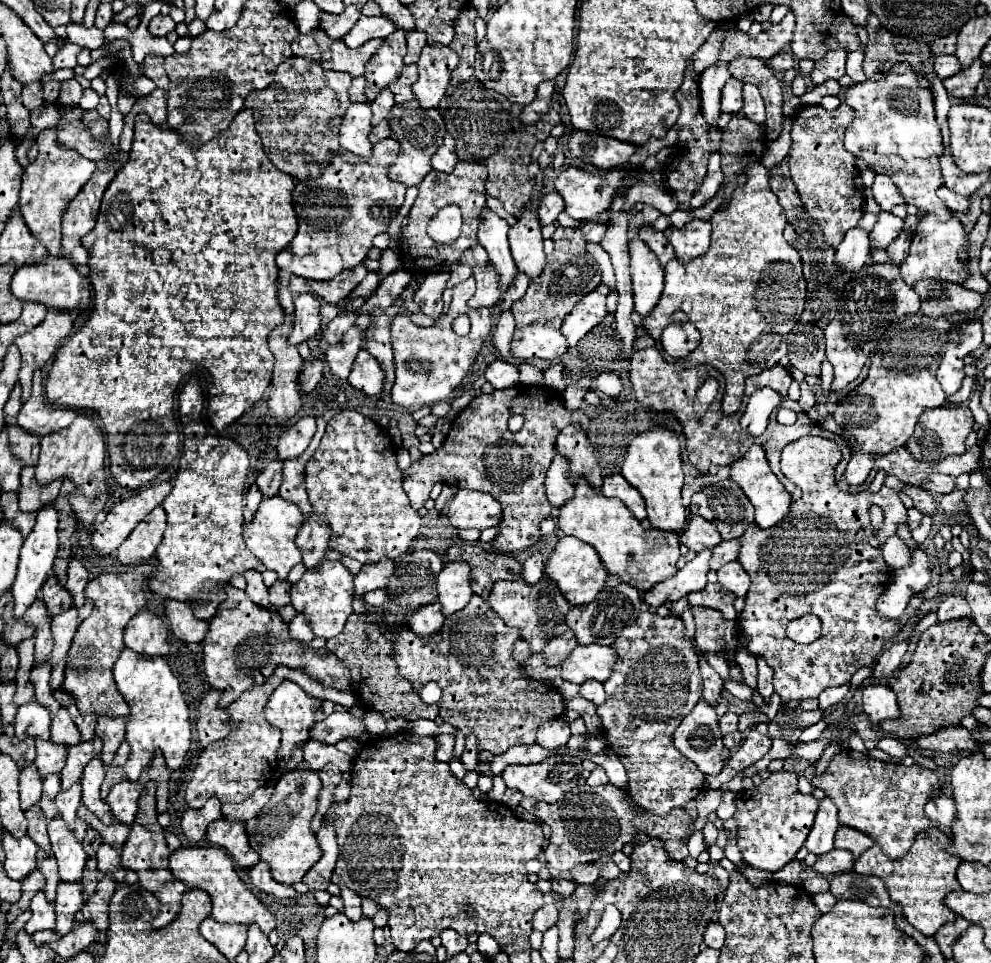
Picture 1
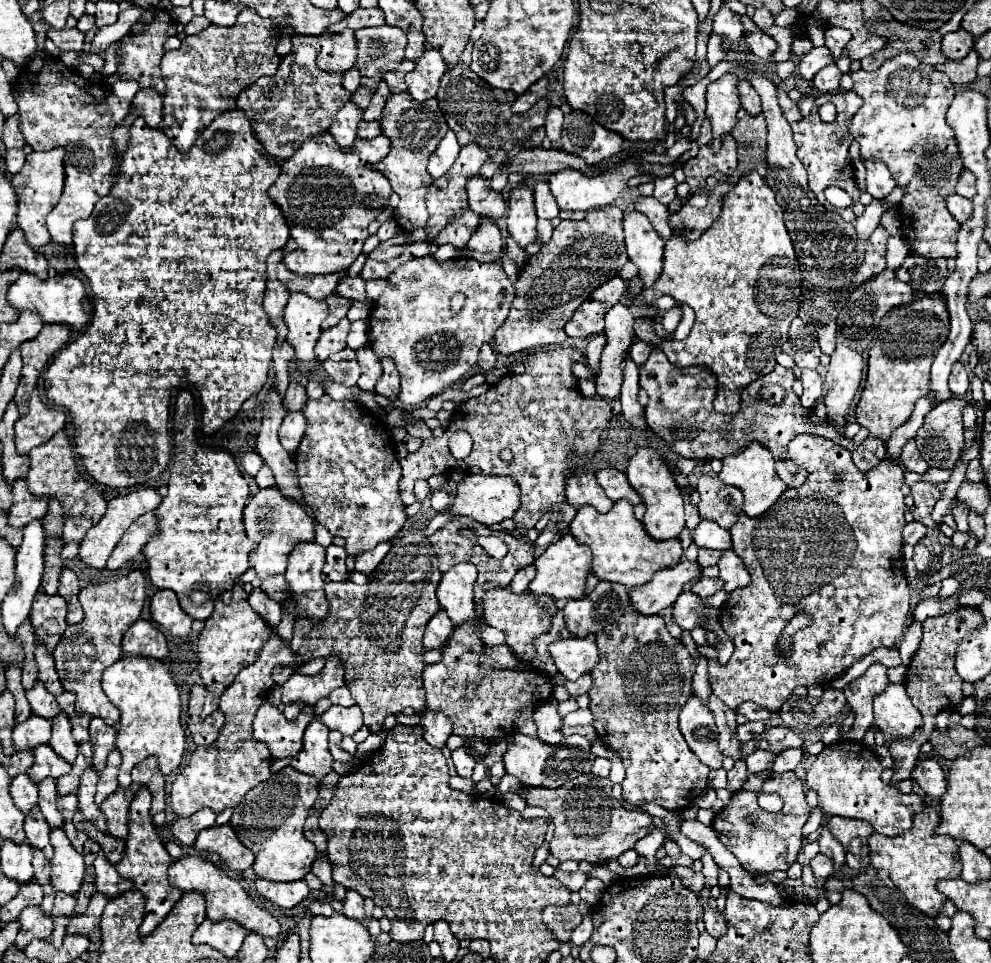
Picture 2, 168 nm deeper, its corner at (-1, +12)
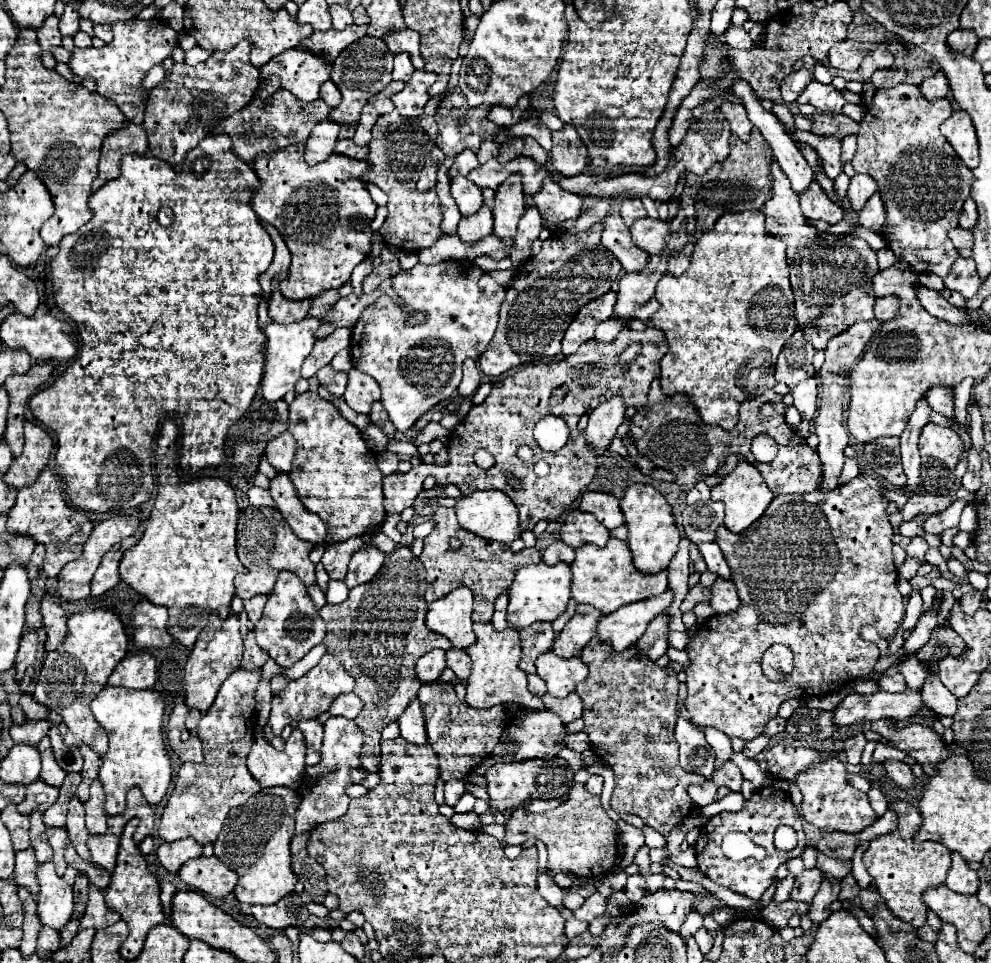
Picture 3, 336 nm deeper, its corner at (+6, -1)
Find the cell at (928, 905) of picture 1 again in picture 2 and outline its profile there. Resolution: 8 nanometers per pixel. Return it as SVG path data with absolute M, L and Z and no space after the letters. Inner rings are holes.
M925 807L923 811L915 813L911 829L907 829L903 835L895 837L883 837L879 833L873 833L869 837L869 849L871 849L871 865L877 869L885 869L891 875L891 881L895 887L907 897L907 901L923 911L925 915L937 917L939 909L947 901L937 891L939 879L955 879L961 875L961 861L957 853L957 841L949 835L937 835L935 827L939 825L939 813L933 807Z

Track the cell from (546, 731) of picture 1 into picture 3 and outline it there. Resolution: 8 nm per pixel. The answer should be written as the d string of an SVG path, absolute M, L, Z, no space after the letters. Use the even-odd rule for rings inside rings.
M548 710L528 712L520 726L508 726L504 730L504 740L500 740L492 756L496 760L504 758L508 762L528 758L550 760L558 756L564 744L566 730L562 726L562 720Z

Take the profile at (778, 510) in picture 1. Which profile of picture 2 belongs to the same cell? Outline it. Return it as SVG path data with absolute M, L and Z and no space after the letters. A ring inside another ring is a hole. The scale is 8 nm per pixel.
M751 443L747 449L743 449L739 455L731 455L723 459L723 467L717 475L725 485L733 485L737 489L743 491L743 513L749 517L757 517L761 513L765 513L777 499L779 495L787 489L787 485L779 479L779 475L775 473L775 463L773 463L773 455L761 447L759 443Z

